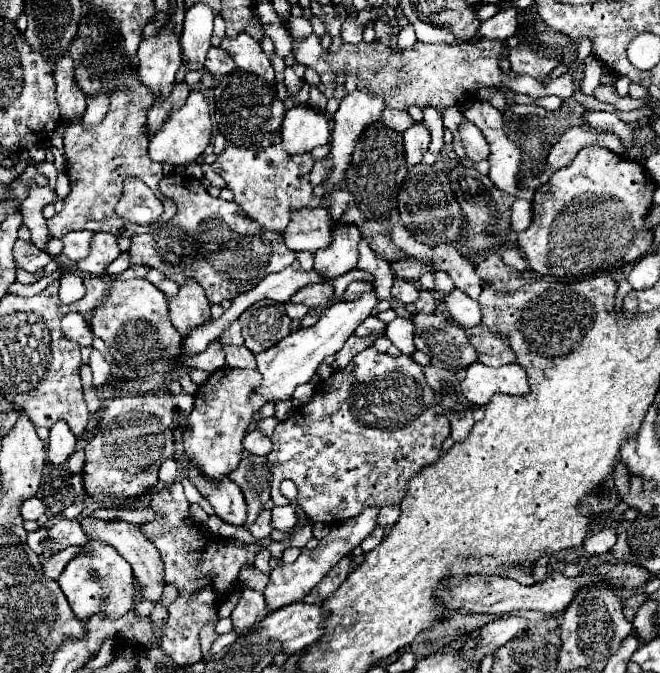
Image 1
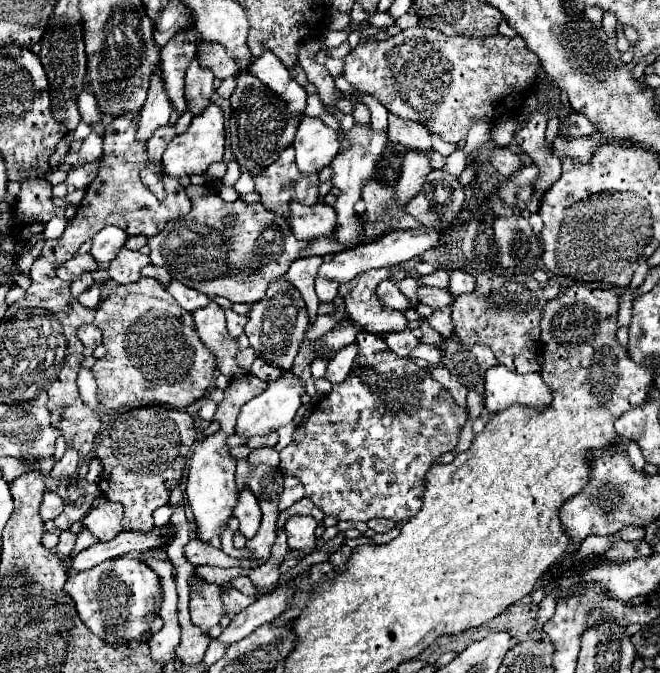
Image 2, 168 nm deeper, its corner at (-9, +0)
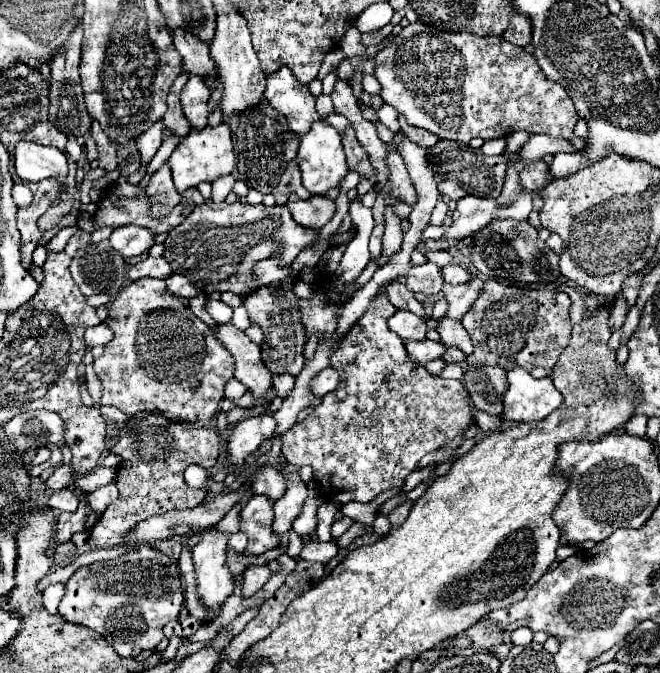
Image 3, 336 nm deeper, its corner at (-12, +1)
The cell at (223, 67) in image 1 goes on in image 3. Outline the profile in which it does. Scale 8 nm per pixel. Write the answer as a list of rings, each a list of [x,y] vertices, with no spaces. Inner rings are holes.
[[[184,29],[172,31],[174,47],[182,57],[182,69],[194,75],[214,75],[216,65],[210,59],[210,51],[204,43],[200,43],[192,33]]]

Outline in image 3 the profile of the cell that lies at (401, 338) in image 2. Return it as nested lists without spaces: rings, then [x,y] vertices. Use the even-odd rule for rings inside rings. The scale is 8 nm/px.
[[[406,341],[406,351],[412,357],[414,363],[426,365],[434,359],[442,359],[442,355],[446,353],[446,347],[442,343],[434,343],[434,341]]]

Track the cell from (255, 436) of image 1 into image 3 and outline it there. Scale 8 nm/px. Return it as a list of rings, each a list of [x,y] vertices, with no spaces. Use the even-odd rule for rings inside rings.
[[[262,467],[256,477],[254,477],[254,493],[266,495],[268,501],[276,503],[286,491],[286,483],[284,477],[278,469],[274,467]]]

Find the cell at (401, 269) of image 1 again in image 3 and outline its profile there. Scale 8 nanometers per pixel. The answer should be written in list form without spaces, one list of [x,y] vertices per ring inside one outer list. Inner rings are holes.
[[[396,311],[390,321],[388,321],[390,329],[400,335],[402,339],[414,339],[414,341],[424,341],[426,339],[426,319],[424,317],[416,317],[410,311]]]

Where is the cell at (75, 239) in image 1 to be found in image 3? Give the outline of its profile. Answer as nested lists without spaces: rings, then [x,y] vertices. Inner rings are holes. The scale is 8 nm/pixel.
[[[126,225],[126,227],[114,229],[108,241],[120,255],[124,255],[128,259],[134,255],[148,253],[154,245],[154,239],[156,239],[156,235],[150,229],[138,227],[138,225]]]

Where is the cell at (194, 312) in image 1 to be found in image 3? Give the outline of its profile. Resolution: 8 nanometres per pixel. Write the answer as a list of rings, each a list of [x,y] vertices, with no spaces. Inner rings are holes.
[[[230,323],[218,325],[214,329],[214,333],[236,359],[234,377],[240,383],[244,383],[256,399],[264,399],[264,403],[262,403],[264,407],[270,407],[272,399],[266,399],[266,395],[272,389],[272,373],[268,371],[268,367],[264,365],[264,361],[260,357],[260,347],[256,343],[252,343],[244,335],[244,331],[236,329]]]

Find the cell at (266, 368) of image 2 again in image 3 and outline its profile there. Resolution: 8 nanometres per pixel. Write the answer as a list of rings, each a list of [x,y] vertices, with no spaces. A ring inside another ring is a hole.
[[[274,375],[274,389],[276,389],[276,395],[280,399],[286,399],[288,393],[292,391],[294,387],[294,377],[292,375]]]

